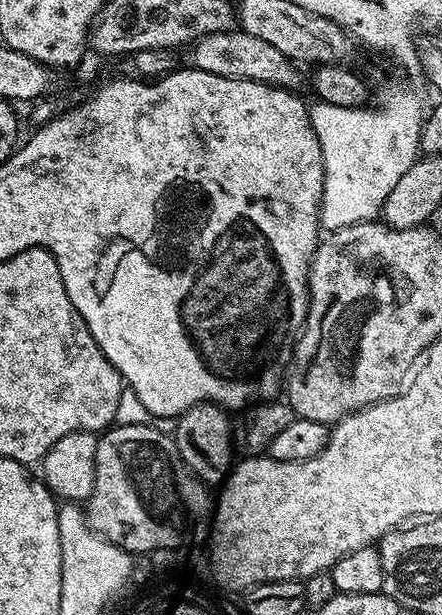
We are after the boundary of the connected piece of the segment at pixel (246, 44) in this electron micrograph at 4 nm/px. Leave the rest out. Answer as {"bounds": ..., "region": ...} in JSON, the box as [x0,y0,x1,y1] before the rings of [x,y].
{"bounds":[192,28,301,91],"region":[[[240,28],[203,36],[192,43],[192,50],[192,69],[202,70],[211,76],[223,76],[227,80],[255,80],[268,86],[278,86],[292,91],[296,91],[297,85],[301,82],[300,76],[297,75],[298,63],[283,56],[283,52],[267,44],[267,40],[259,40],[259,36],[251,36]]]}

